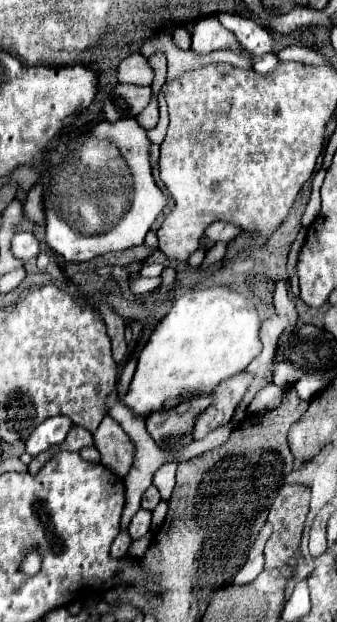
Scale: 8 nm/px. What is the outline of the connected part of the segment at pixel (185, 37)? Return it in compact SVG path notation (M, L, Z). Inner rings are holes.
M178 26L174 30L174 44L182 50L189 50L191 46L191 34L184 26Z

